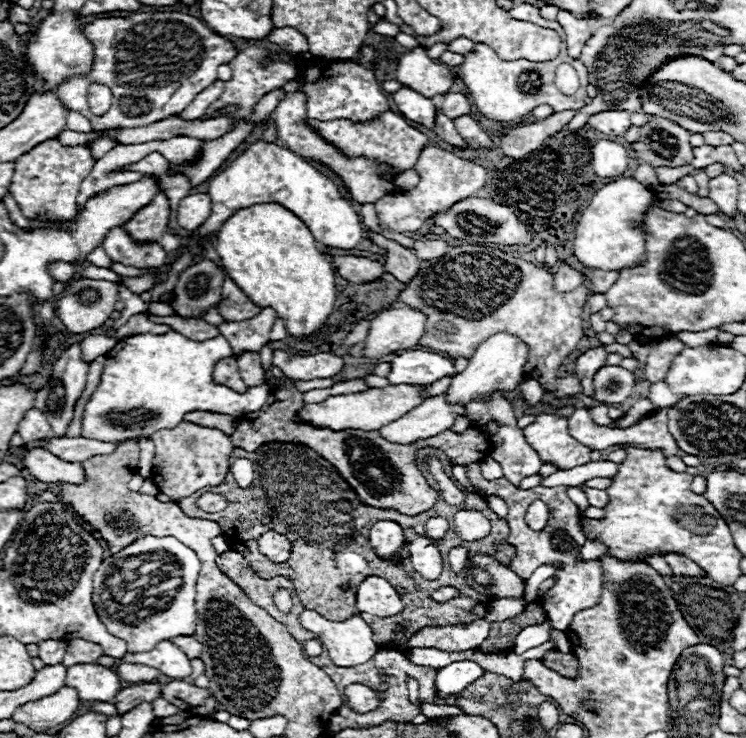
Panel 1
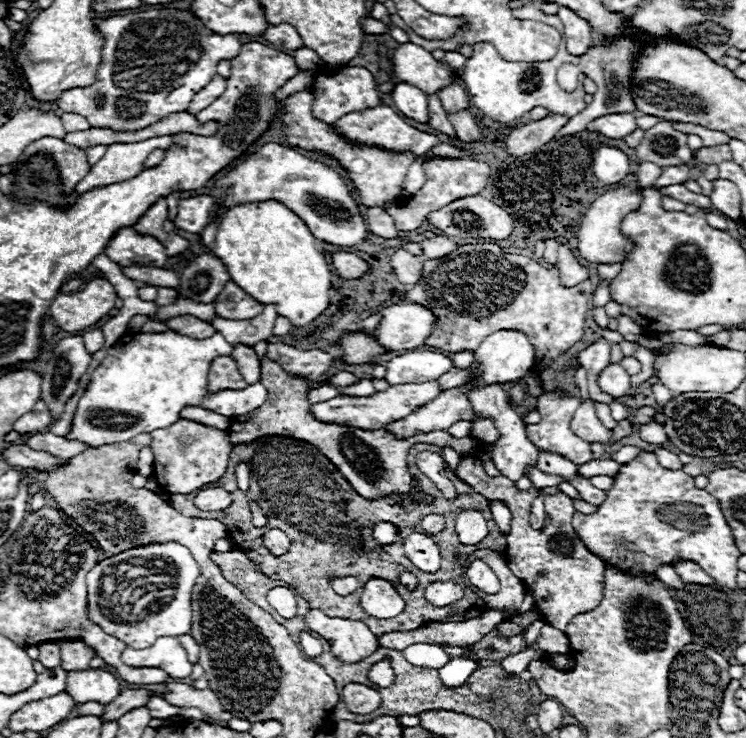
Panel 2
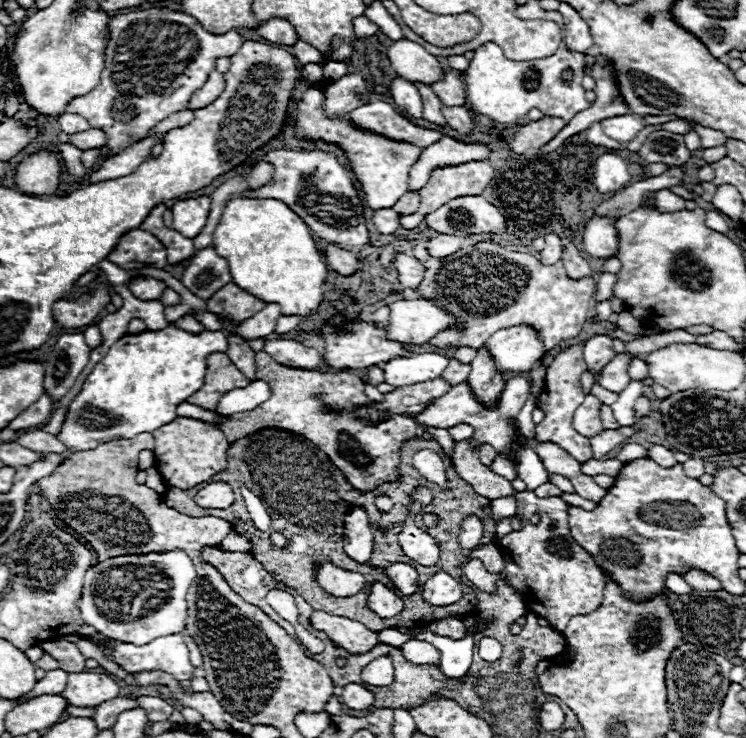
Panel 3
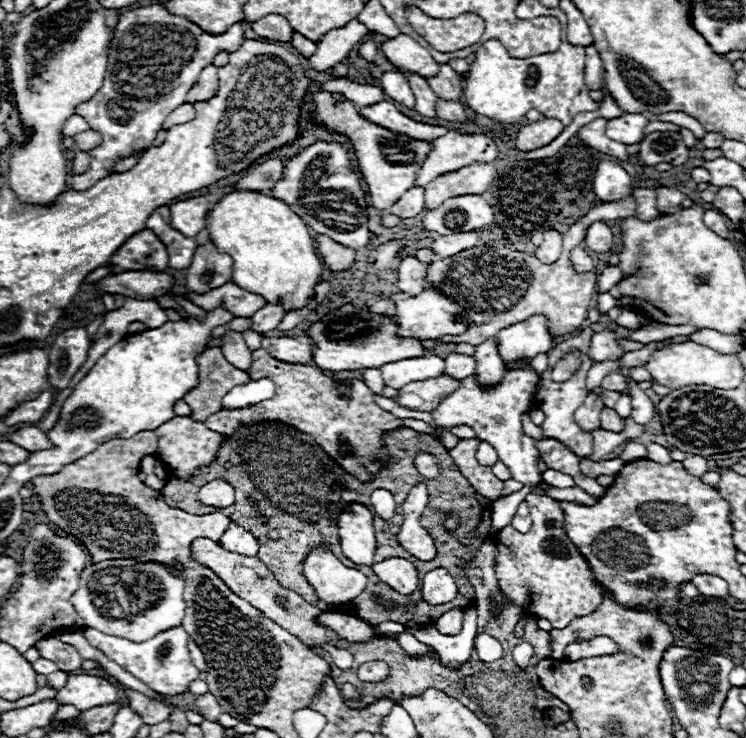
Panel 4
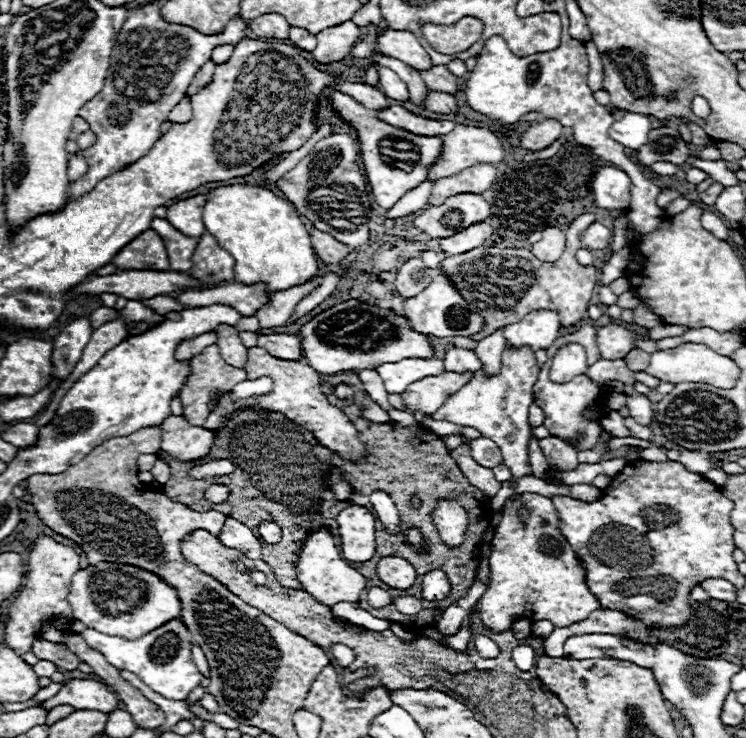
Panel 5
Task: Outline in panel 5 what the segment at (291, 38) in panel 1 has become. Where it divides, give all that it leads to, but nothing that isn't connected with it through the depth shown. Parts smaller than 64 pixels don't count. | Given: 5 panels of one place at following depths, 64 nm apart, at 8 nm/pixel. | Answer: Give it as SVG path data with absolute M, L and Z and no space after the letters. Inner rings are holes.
M276 12L262 14L250 20L248 26L254 30L254 34L266 36L266 38L288 38L288 30L290 30L290 24L286 22L286 18Z

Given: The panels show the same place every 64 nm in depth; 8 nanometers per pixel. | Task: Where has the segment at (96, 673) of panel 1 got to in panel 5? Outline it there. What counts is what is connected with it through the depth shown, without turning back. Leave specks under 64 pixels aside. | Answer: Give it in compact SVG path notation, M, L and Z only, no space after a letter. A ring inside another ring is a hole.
M70 680L62 686L62 690L42 702L44 710L52 710L54 706L68 704L76 710L98 710L110 714L118 708L118 698L110 688L96 680Z

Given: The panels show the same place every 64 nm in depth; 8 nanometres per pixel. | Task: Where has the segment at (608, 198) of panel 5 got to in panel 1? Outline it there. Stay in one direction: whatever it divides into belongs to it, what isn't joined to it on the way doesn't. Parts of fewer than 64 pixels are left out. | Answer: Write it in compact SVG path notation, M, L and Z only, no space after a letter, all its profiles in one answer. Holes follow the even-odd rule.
M598 140L592 148L592 168L604 180L620 178L630 166L630 156L622 144Z

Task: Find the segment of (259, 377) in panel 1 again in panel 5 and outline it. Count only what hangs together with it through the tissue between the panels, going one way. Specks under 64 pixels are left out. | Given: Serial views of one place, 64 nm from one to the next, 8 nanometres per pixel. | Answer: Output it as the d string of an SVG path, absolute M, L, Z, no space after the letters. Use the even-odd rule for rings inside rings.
M220 324L212 332L216 334L216 346L222 352L222 358L226 362L230 362L232 366L242 368L246 364L248 352L246 352L246 346L240 342L236 328L228 326L228 324Z

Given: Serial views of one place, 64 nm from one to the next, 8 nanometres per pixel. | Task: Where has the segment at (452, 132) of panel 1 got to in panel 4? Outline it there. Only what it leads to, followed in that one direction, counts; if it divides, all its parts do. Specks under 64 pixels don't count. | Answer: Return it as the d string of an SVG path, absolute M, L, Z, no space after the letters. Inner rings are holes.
M400 72L408 78L408 84L412 86L414 98L416 98L416 110L424 116L436 116L434 112L434 102L436 102L436 94L432 92L432 88L428 86L428 82L422 76L410 74L410 72Z

